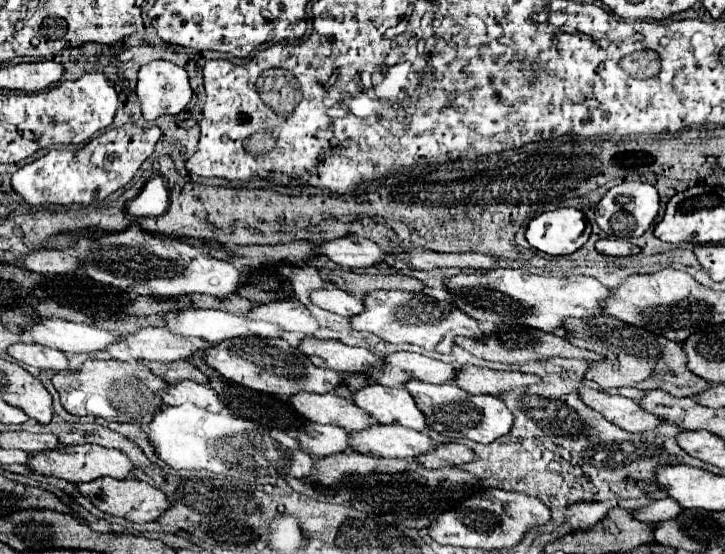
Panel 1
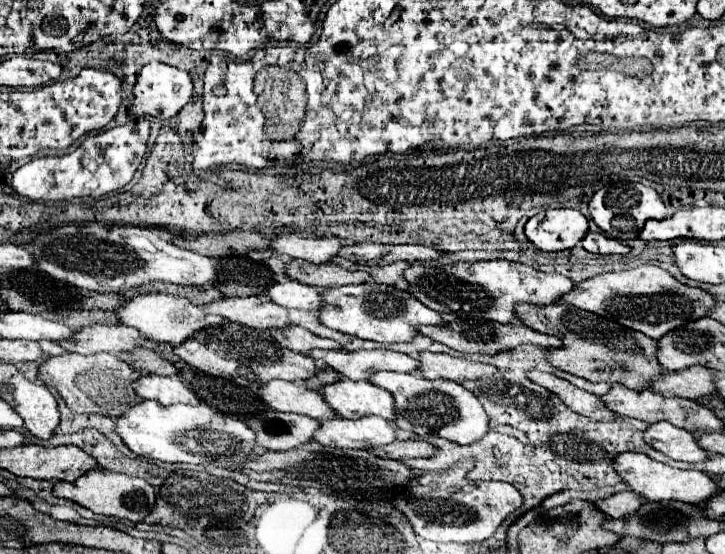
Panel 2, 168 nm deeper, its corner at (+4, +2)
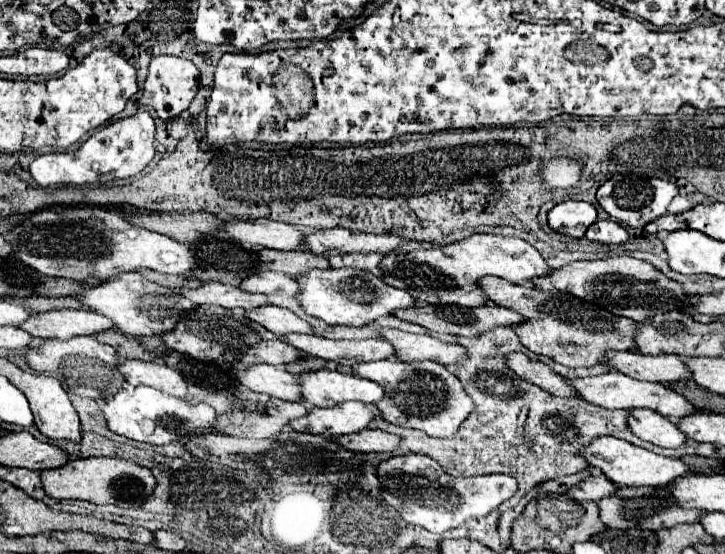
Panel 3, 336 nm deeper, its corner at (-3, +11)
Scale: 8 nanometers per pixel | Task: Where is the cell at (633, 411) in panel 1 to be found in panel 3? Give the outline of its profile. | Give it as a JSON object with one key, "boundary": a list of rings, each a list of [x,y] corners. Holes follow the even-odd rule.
{"boundary":[[[512,352],[510,356],[506,356],[506,366],[512,368],[514,374],[518,374],[522,380],[538,384],[538,388],[554,394],[554,396],[578,396],[574,392],[574,388],[566,382],[566,378],[562,378],[560,374],[556,374],[550,366],[528,358],[526,354],[520,352]]]}

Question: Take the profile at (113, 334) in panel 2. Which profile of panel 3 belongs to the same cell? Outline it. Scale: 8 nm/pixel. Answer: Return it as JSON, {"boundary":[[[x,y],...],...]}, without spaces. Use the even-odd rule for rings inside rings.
{"boundary":[[[50,310],[38,312],[26,320],[26,324],[18,324],[18,328],[26,330],[30,336],[38,338],[58,338],[68,340],[72,336],[90,336],[96,332],[110,330],[114,324],[106,316],[100,316],[92,310]]]}

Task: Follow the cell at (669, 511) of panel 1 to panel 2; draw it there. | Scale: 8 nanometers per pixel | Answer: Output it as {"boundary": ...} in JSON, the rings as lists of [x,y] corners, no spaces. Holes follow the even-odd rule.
{"boundary":[[[625,491],[625,493],[617,493],[617,495],[611,495],[607,499],[599,499],[595,501],[597,509],[603,511],[605,515],[617,519],[617,517],[629,517],[631,513],[639,511],[641,505],[643,505],[643,499],[637,495],[637,493],[631,493],[631,491]]]}

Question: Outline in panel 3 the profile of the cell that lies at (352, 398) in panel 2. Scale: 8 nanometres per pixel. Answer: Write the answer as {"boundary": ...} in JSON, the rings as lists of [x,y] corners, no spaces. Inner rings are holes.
{"boundary":[[[326,368],[300,374],[298,384],[302,388],[302,400],[322,408],[348,400],[378,404],[384,398],[384,390],[372,380]]]}

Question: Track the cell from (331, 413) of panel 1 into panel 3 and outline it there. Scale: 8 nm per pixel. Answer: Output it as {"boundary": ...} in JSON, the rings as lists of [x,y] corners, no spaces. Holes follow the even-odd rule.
{"boundary":[[[254,364],[236,374],[236,380],[254,390],[262,392],[280,400],[298,402],[300,400],[300,386],[296,376],[286,372],[282,366],[268,366],[268,364]]]}

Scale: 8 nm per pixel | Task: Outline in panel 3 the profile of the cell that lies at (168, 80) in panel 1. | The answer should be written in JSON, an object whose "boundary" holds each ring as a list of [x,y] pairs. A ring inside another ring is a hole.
{"boundary":[[[156,56],[150,62],[150,72],[148,72],[148,78],[144,82],[144,92],[142,92],[138,102],[146,104],[146,106],[152,106],[160,120],[176,118],[178,114],[182,114],[190,106],[192,98],[196,96],[196,92],[200,88],[198,76],[200,76],[198,68],[190,60],[186,60],[186,58]]]}

